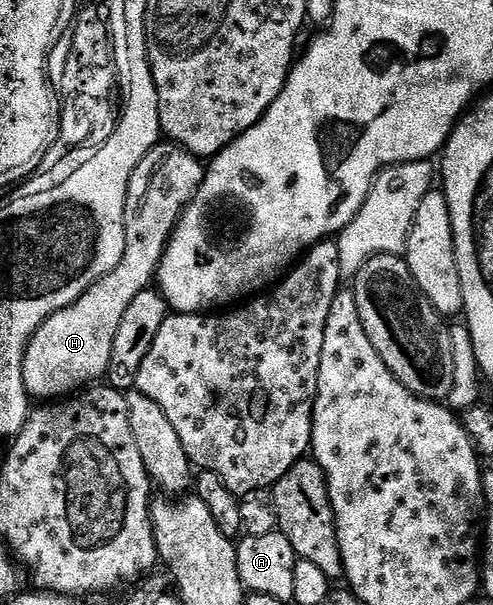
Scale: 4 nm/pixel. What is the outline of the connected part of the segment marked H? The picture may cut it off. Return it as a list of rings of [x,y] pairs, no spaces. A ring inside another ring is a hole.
[[[159,143],[135,167],[127,187],[127,203],[125,204],[125,250],[123,259],[119,259],[119,267],[115,267],[107,275],[103,275],[75,303],[63,307],[63,311],[55,311],[37,328],[35,335],[25,348],[25,358],[21,364],[25,392],[30,398],[45,403],[50,399],[64,399],[106,376],[111,363],[111,347],[115,347],[115,334],[119,331],[119,323],[123,323],[123,314],[131,307],[135,295],[154,284],[157,268],[161,265],[161,257],[169,245],[169,237],[177,225],[177,221],[185,209],[193,201],[194,195],[205,178],[206,166],[194,155],[179,145]]]

